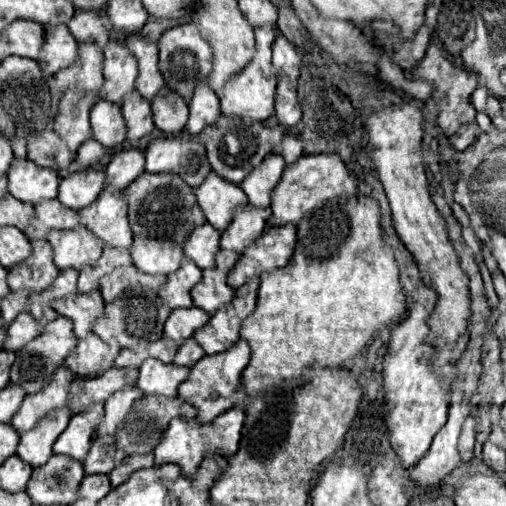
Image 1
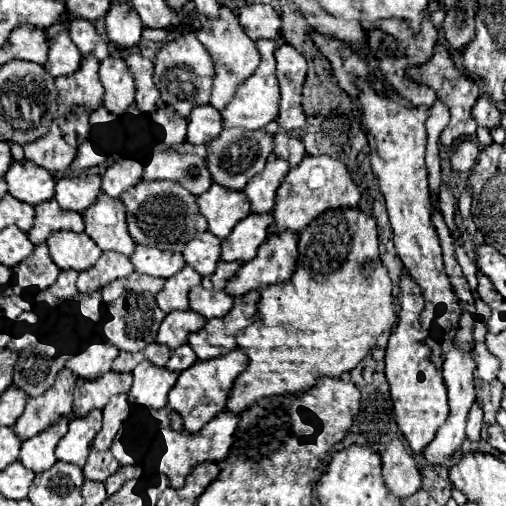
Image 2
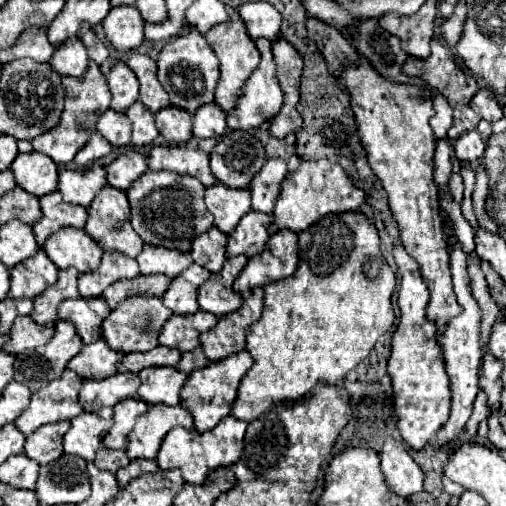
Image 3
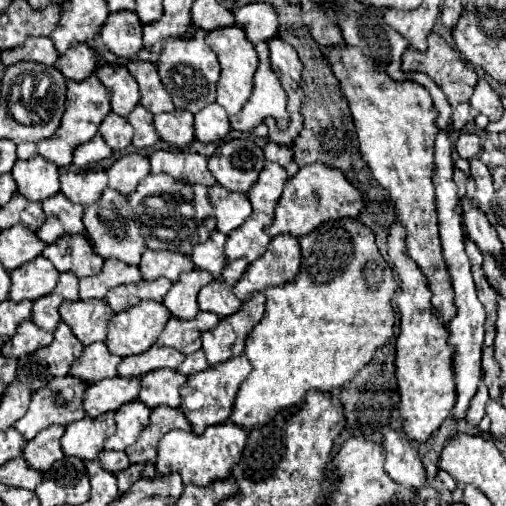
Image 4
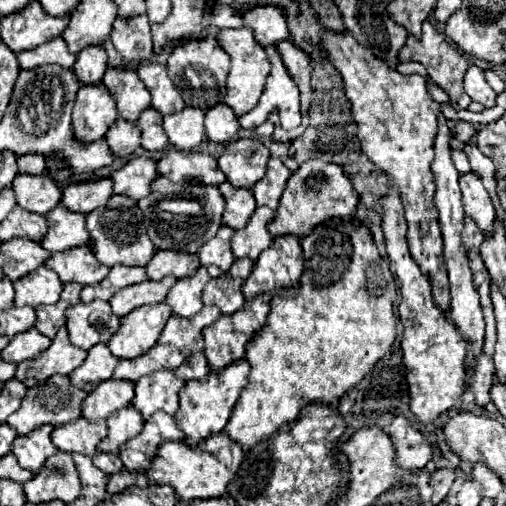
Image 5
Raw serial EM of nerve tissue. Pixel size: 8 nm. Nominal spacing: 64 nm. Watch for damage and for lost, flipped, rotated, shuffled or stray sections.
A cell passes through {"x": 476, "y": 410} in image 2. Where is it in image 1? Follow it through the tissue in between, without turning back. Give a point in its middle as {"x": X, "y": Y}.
{"x": 466, "y": 440}

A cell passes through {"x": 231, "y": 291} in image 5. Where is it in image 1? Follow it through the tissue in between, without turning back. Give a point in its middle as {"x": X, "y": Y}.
{"x": 211, "y": 293}

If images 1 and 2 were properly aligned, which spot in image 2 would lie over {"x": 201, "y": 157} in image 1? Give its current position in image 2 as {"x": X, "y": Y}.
{"x": 202, "y": 167}

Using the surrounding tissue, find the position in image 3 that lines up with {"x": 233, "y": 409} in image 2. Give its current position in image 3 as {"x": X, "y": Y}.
{"x": 242, "y": 410}

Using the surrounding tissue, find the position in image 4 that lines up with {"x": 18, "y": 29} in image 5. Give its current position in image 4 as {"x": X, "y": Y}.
{"x": 4, "y": 29}

